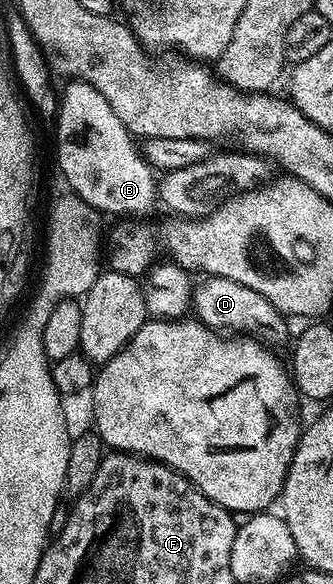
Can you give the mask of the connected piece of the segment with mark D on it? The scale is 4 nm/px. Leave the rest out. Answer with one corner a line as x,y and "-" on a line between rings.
203,276
200,281
200,284
198,281
191,290
193,316
199,323
220,334
238,334
243,338
257,340
272,350
288,347
288,317
278,312
273,302
269,302
269,298
261,298
257,290
249,290
249,286
241,286
241,282
233,282
233,278

